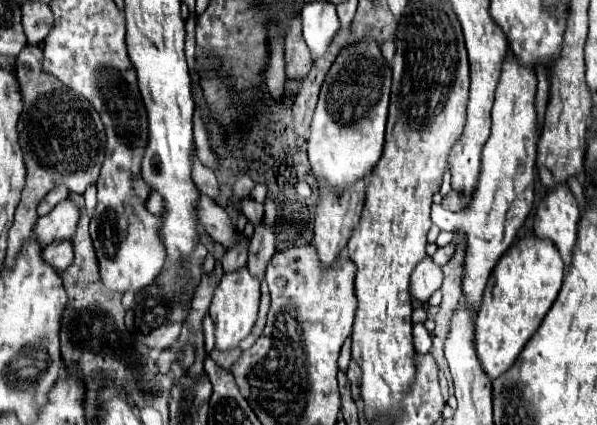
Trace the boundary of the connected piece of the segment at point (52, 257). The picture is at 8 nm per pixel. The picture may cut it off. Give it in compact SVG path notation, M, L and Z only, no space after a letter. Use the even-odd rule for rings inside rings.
M54 241L50 245L46 245L42 249L42 259L54 267L56 271L64 271L72 259L74 259L74 251L72 251L72 241Z

